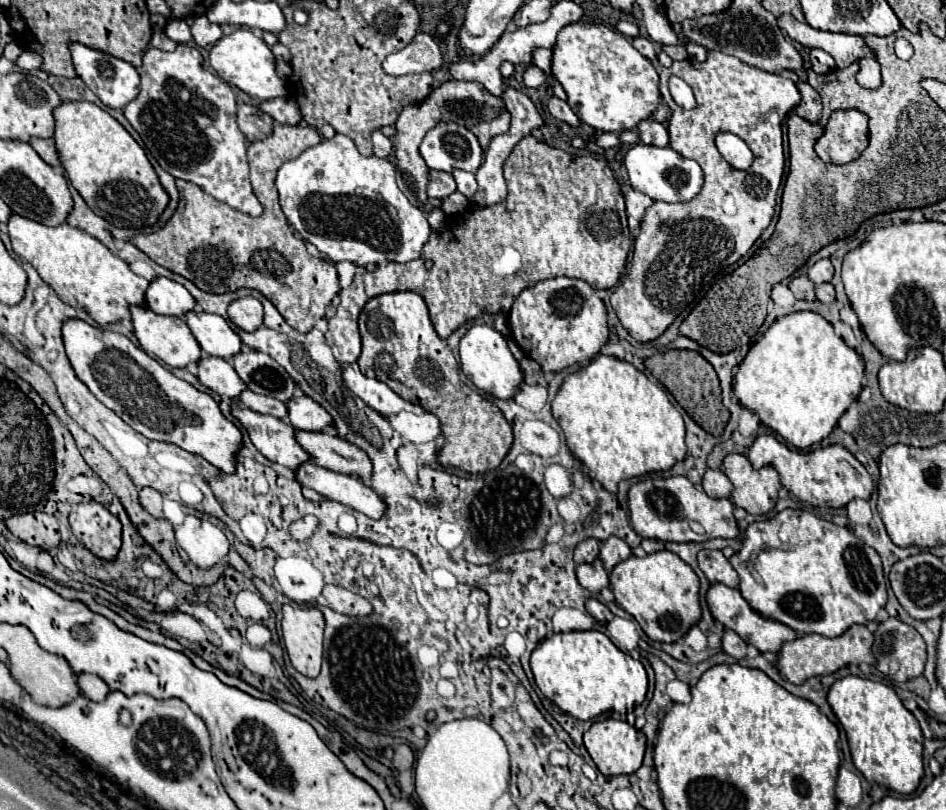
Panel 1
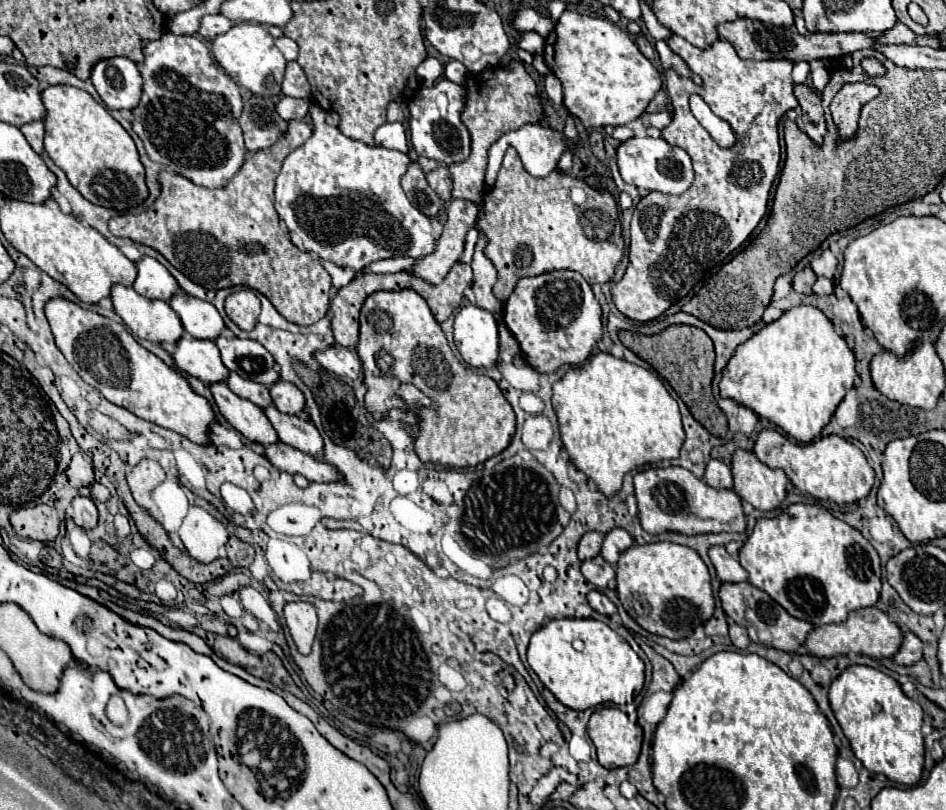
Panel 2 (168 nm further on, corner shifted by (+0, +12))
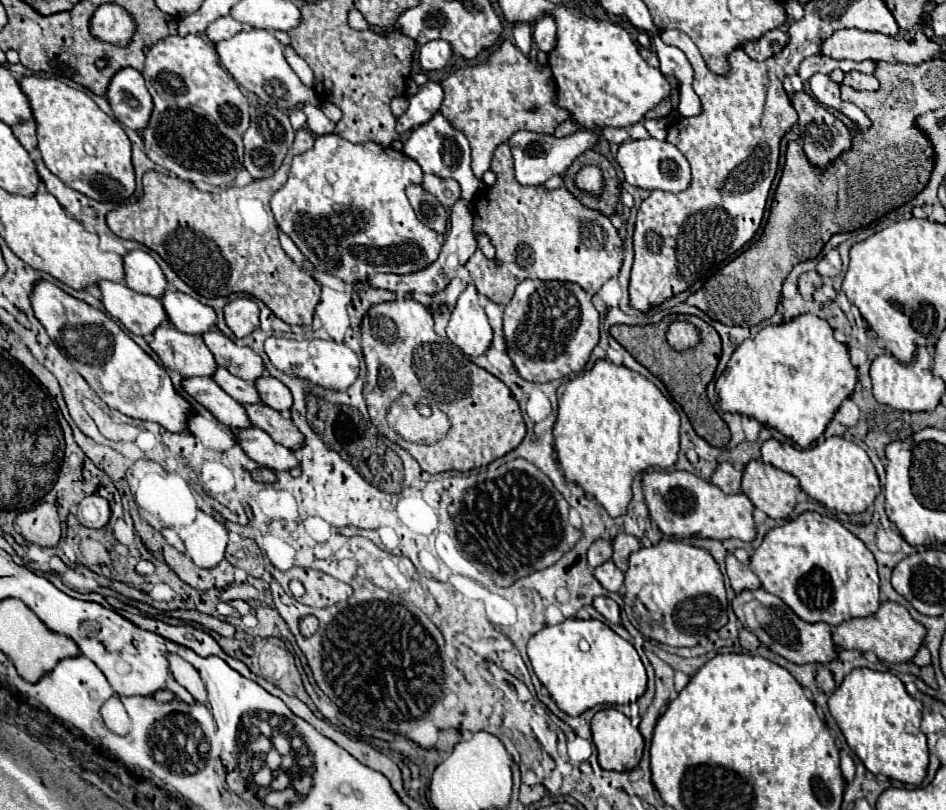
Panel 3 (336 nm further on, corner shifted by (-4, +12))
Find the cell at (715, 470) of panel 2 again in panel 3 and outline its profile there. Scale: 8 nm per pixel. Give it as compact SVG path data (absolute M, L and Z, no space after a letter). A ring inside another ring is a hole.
M720 463L712 475L712 483L720 487L724 493L740 493L742 473L734 469L730 463Z

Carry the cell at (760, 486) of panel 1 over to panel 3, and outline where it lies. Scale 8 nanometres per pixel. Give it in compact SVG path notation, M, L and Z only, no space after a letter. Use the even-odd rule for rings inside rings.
M752 459L742 477L742 493L772 519L786 519L800 493L798 479L782 469Z

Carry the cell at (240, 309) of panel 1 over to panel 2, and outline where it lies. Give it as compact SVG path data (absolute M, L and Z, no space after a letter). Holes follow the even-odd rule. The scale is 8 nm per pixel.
M240 289L226 297L226 315L242 329L252 331L258 323L260 315L260 301L252 289Z

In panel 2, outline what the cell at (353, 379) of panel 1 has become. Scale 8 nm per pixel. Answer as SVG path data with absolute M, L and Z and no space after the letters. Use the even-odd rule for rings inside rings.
M334 343L330 347L326 347L324 351L314 351L312 357L318 361L318 365L338 377L348 377L348 379L356 379L360 375L360 359L356 353L344 349L342 345Z

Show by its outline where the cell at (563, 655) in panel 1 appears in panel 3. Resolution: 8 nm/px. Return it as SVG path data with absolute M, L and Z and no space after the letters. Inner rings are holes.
M566 619L552 627L546 625L530 637L528 657L534 673L550 691L556 705L572 717L602 703L632 704L646 691L646 669L634 645L596 619Z

